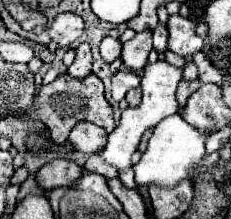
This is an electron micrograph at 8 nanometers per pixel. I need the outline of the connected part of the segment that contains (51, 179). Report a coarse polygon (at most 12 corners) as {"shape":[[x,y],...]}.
{"shape":[[51,160],[37,172],[45,192],[69,188],[83,174],[73,160]]}

